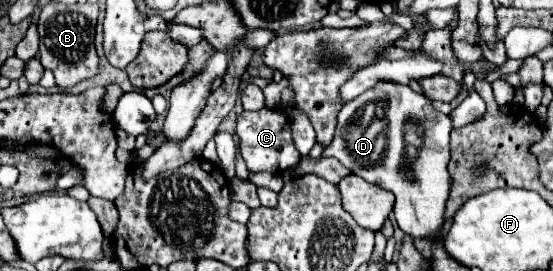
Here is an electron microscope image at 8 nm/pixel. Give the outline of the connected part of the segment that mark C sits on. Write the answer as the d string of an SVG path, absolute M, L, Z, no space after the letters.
M263 108L261 112L243 112L237 118L237 136L239 136L239 150L249 168L249 172L285 172L301 160L293 138L291 138L291 124L287 116L279 110Z

